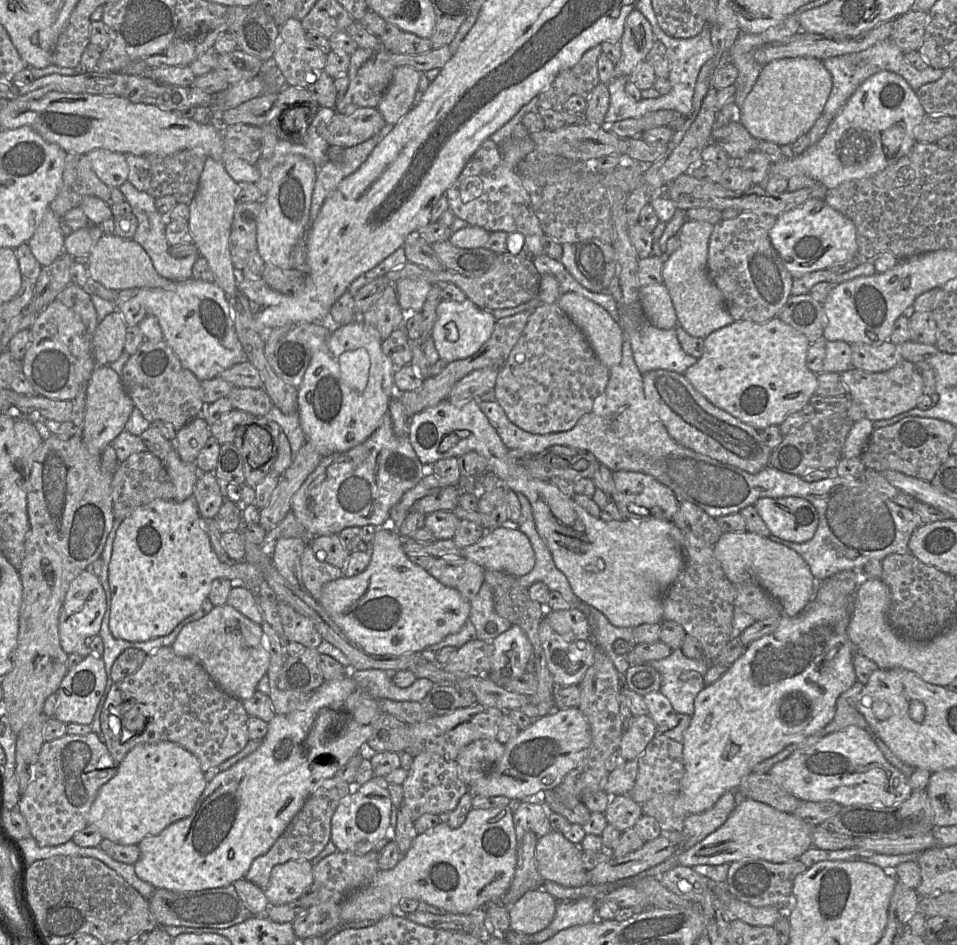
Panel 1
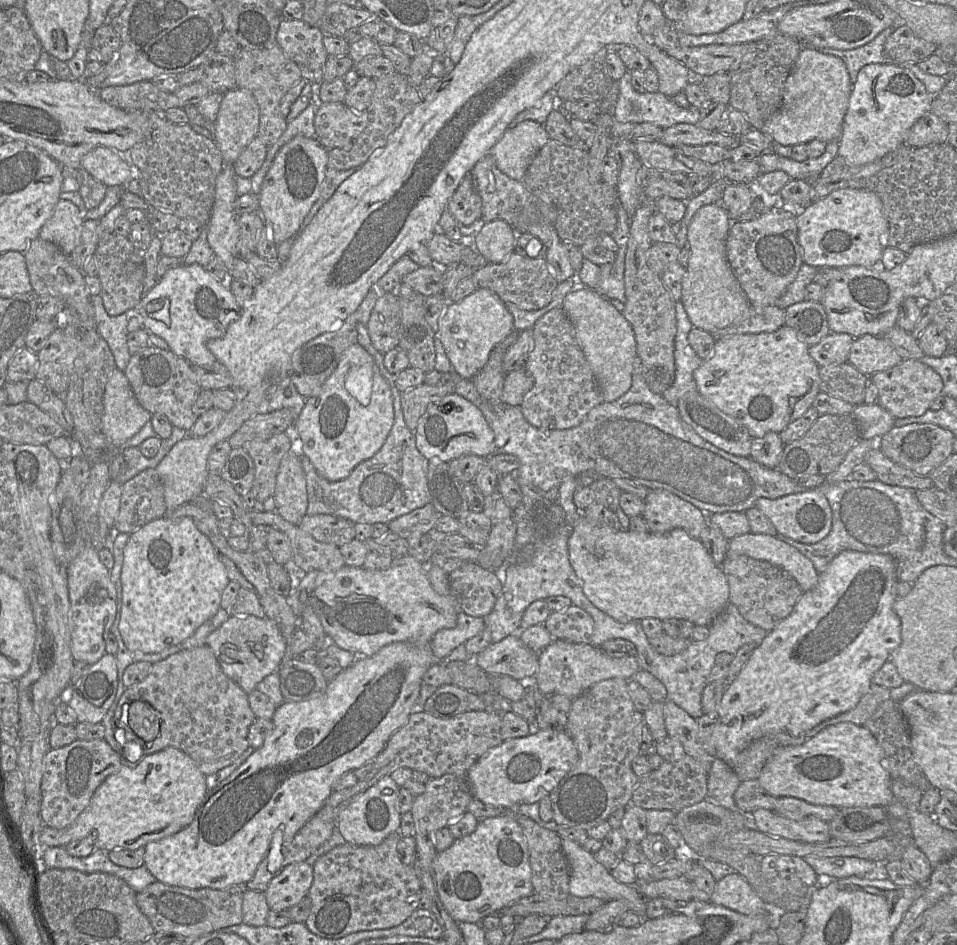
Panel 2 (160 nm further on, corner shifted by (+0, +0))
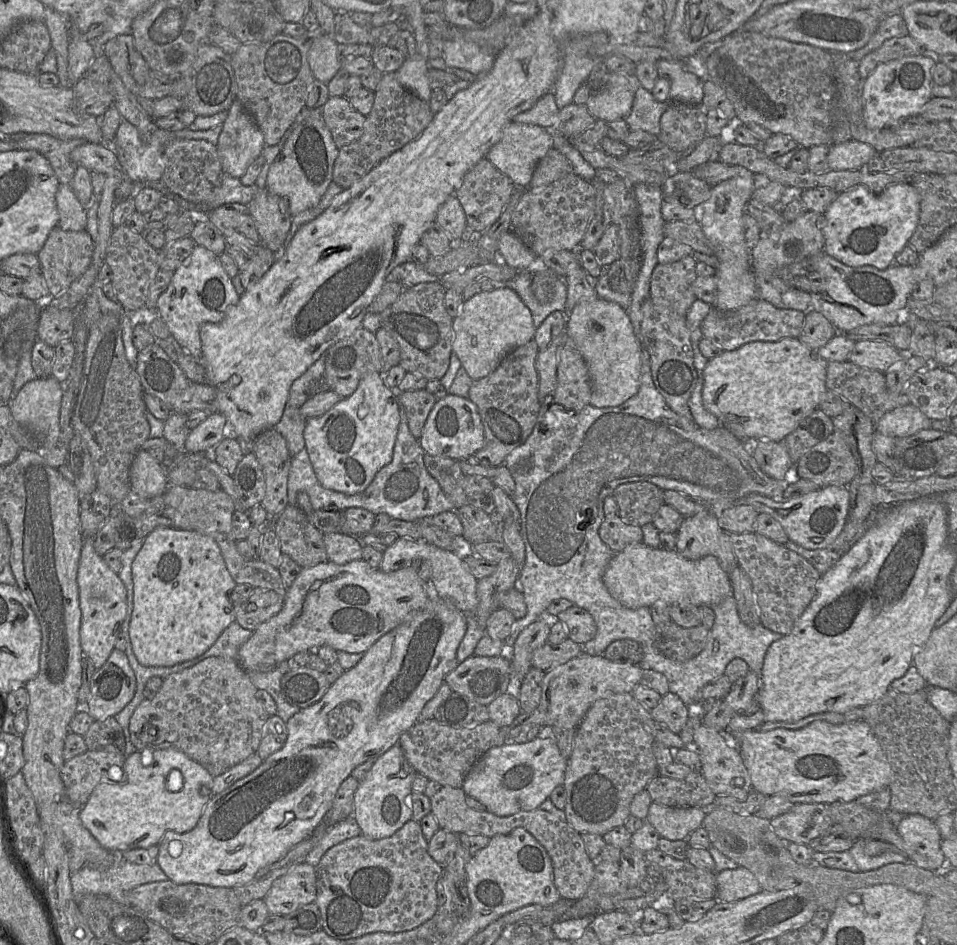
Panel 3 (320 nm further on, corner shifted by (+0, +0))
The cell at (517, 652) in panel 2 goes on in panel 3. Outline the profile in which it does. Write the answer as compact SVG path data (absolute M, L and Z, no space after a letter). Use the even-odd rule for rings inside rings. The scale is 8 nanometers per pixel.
M566 639L559 644L547 642L534 651L532 668L548 672L553 668L568 662L582 652L584 652L583 646L570 639Z

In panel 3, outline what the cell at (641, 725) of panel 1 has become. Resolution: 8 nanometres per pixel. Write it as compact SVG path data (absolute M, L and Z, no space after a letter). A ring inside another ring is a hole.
M670 692L663 695L658 705L650 711L654 721L665 725L675 734L679 734L685 727L688 713L688 706L679 696Z

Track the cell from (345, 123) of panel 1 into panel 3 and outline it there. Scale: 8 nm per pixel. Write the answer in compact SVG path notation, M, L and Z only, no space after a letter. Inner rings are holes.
M329 97L321 116L337 148L356 141L363 134L366 116L358 112L345 97Z

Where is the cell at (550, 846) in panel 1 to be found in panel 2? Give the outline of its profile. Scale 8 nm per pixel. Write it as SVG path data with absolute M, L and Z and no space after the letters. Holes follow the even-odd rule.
M562 839L561 846L570 867L569 890L571 895L577 897L596 897L604 901L613 899L623 900L627 903L630 911L634 911L640 916L646 916L648 899L644 897L638 888L634 885L627 885L617 881L610 871L580 844L570 839Z

